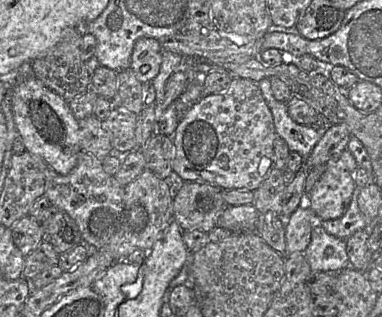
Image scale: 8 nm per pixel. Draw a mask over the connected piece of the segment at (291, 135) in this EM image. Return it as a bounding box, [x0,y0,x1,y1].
[258,78,322,159]

